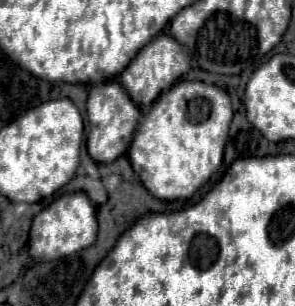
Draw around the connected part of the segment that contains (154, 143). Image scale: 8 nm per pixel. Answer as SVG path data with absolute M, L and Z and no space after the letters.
M197 80L175 83L159 95L135 131L129 147L133 171L153 197L163 201L189 199L219 169L231 117L231 99L225 89Z

